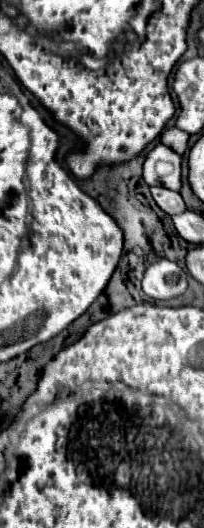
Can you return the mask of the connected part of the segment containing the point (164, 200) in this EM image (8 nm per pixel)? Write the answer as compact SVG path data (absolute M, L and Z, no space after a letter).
M160 186L150 188L150 190L152 190L154 202L156 202L168 216L176 216L176 214L182 214L182 212L186 210L184 200L182 200L182 196L180 196L178 192L170 192L170 190L160 188Z

